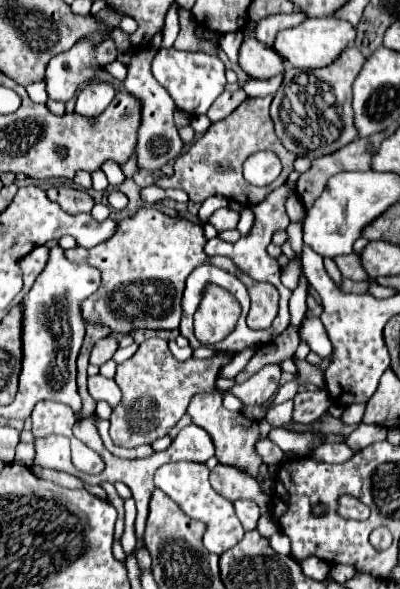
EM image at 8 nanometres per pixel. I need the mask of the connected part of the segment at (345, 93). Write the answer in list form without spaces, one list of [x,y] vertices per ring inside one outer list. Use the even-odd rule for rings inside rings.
[[[349,48],[345,50],[345,54],[341,54],[341,58],[337,58],[337,62],[333,62],[333,66],[327,68],[319,68],[313,70],[315,78],[321,82],[327,82],[333,90],[333,94],[337,96],[337,110],[339,116],[343,120],[343,132],[341,136],[335,140],[333,148],[327,148],[327,154],[343,148],[345,144],[353,142],[357,138],[357,128],[353,124],[353,106],[351,106],[351,86],[363,66],[365,58],[361,58],[361,52],[357,48]]]

